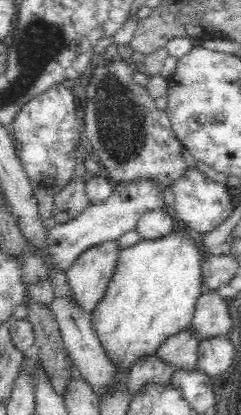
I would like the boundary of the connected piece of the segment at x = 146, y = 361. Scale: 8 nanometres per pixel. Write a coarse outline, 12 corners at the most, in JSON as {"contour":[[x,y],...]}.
{"contour":[[155,354],[131,363],[125,375],[130,395],[149,381],[167,385],[174,365]]}

